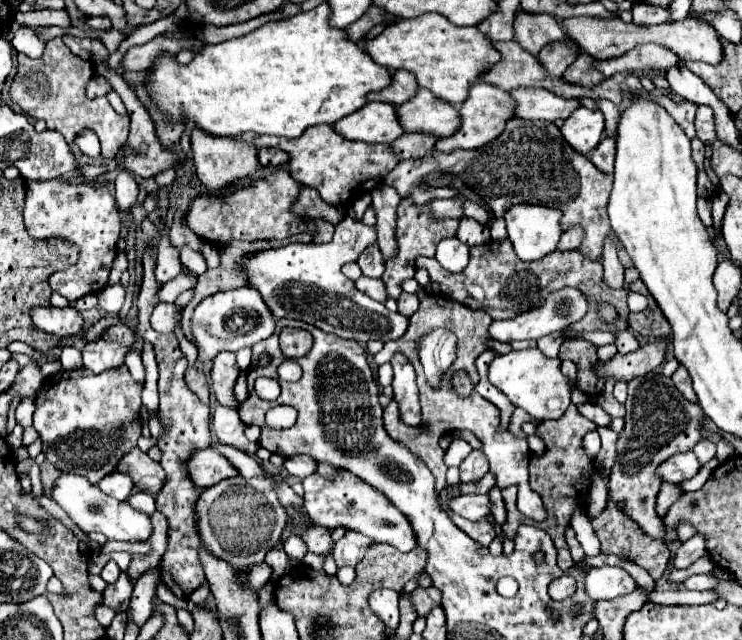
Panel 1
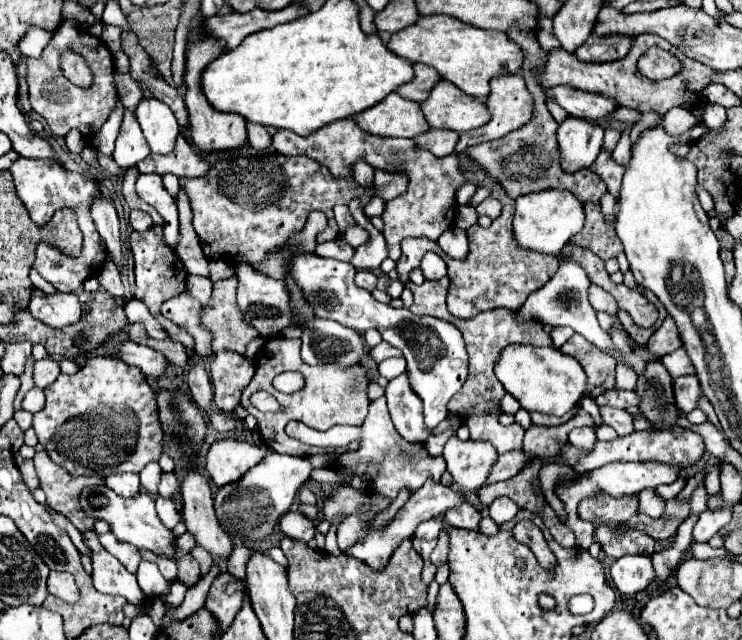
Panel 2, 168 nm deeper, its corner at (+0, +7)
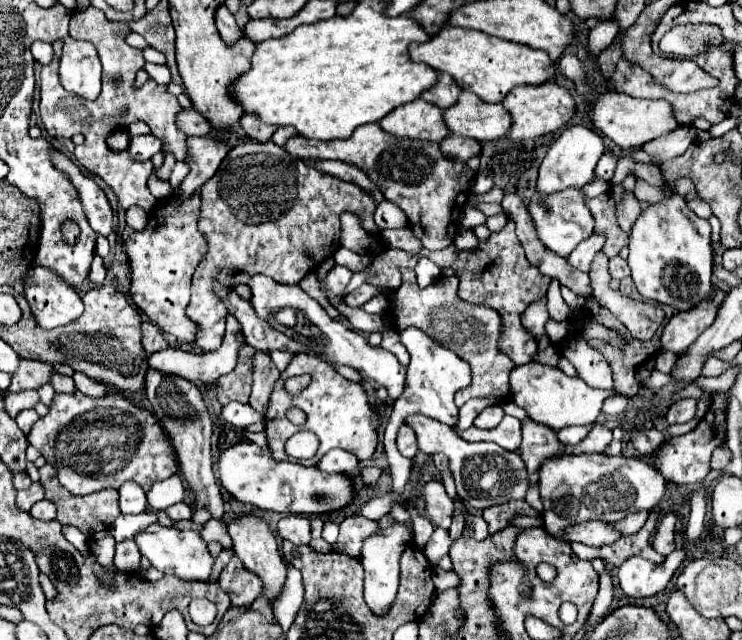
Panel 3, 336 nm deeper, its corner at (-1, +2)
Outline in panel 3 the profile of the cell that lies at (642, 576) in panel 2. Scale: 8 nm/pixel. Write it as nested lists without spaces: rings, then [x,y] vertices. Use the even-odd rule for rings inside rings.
[[[680,548],[670,552],[662,564],[654,564],[650,560],[642,560],[640,556],[634,556],[618,568],[620,588],[624,590],[626,596],[632,598],[654,596],[668,586],[674,572],[680,568],[684,560],[686,560],[686,552]]]

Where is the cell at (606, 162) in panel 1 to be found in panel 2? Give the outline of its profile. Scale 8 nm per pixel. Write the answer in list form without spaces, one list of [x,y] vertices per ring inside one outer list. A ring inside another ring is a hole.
[[[601,149],[601,155],[597,157],[597,163],[593,163],[593,167],[591,167],[605,183],[607,183],[607,189],[609,189],[609,193],[613,195],[613,197],[617,197],[619,195],[619,187],[621,187],[621,177],[623,177],[623,171],[625,171],[625,167],[623,165],[619,165],[619,163],[615,163],[615,159],[613,159],[613,155],[611,155],[611,151],[605,151],[605,149]]]

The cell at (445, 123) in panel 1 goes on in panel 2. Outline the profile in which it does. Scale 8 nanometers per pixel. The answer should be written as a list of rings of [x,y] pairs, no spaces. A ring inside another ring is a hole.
[[[439,81],[433,93],[421,103],[423,115],[429,127],[449,129],[449,131],[471,131],[489,121],[485,105],[465,93],[461,93],[449,81]]]

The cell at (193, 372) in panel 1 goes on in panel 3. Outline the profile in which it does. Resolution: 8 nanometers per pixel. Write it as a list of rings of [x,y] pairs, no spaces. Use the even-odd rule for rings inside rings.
[[[142,322],[142,346],[148,354],[154,354],[154,352],[164,350],[168,342],[164,340],[164,334],[156,328],[156,324]]]

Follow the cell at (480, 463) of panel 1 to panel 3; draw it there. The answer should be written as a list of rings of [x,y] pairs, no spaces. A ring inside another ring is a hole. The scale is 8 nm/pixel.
[[[408,416],[404,424],[408,424],[416,432],[420,452],[430,456],[444,452],[448,456],[456,480],[456,492],[468,508],[486,510],[490,506],[506,504],[510,500],[522,500],[526,496],[530,488],[530,476],[518,452],[508,452],[494,442],[466,442],[454,432],[454,428],[438,424],[438,420],[430,420],[428,416]]]

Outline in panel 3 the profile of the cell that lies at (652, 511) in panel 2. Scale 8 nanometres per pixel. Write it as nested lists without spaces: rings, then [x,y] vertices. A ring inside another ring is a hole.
[[[636,512],[636,514],[626,516],[624,520],[614,522],[612,526],[614,526],[616,532],[620,532],[622,536],[632,536],[634,532],[638,532],[638,530],[644,526],[646,520],[648,520],[648,512]]]

